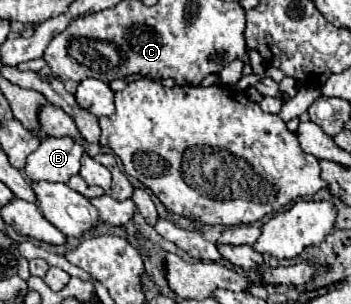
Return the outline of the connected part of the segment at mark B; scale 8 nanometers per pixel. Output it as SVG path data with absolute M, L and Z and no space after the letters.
M48 137L34 153L28 155L28 163L24 167L26 179L68 183L68 179L78 173L82 155L84 145L72 137Z

